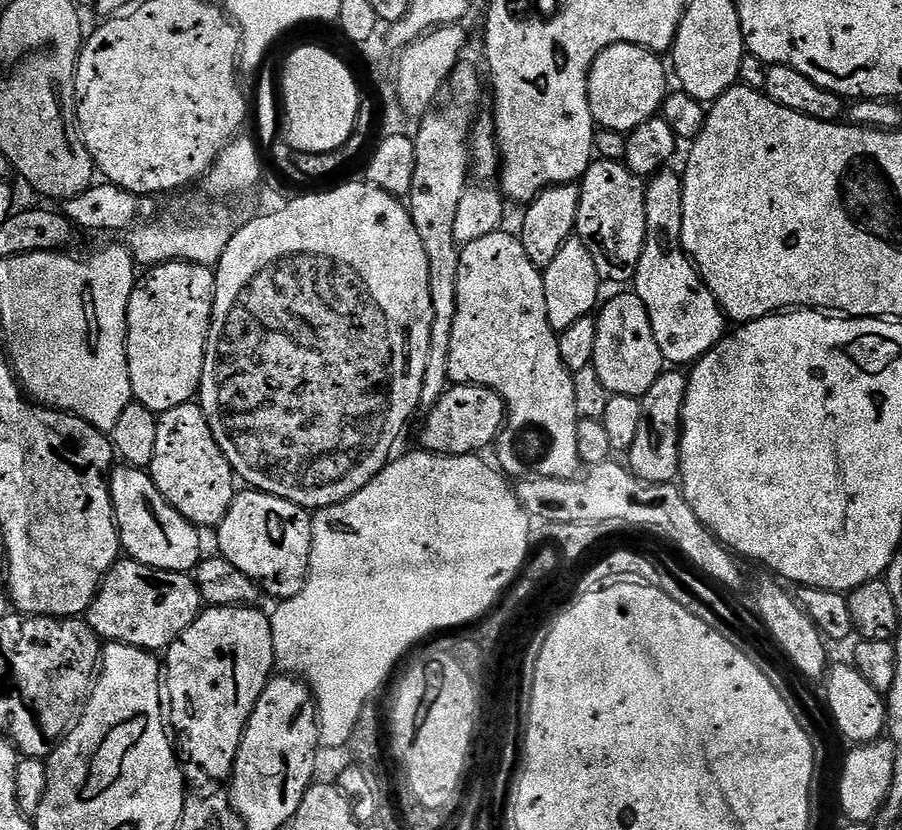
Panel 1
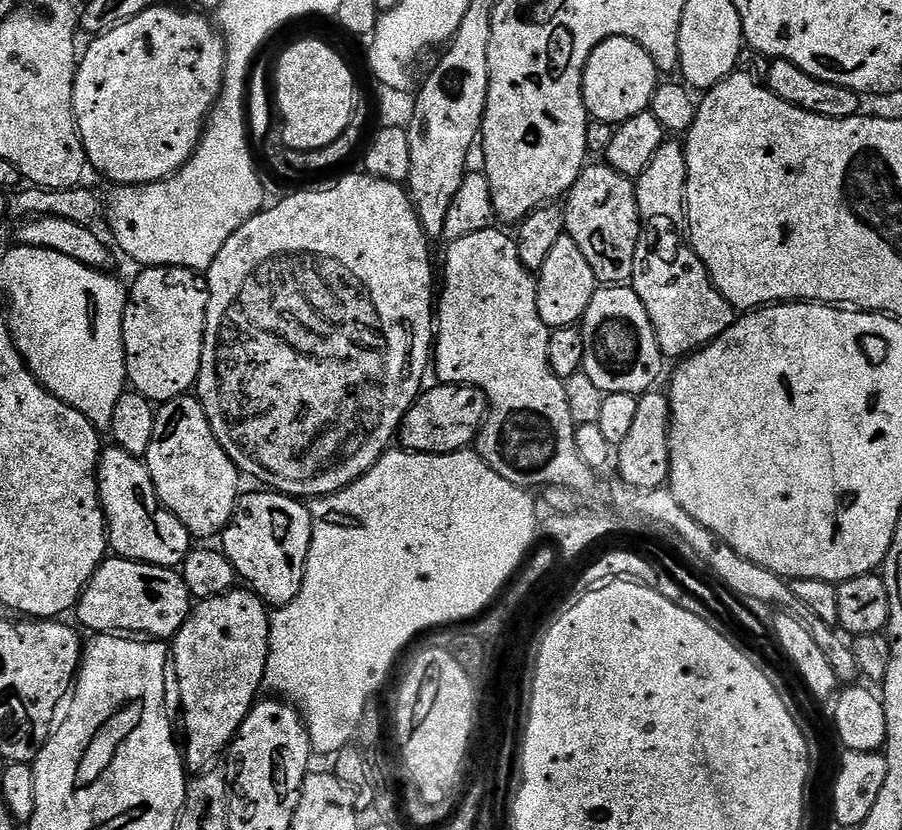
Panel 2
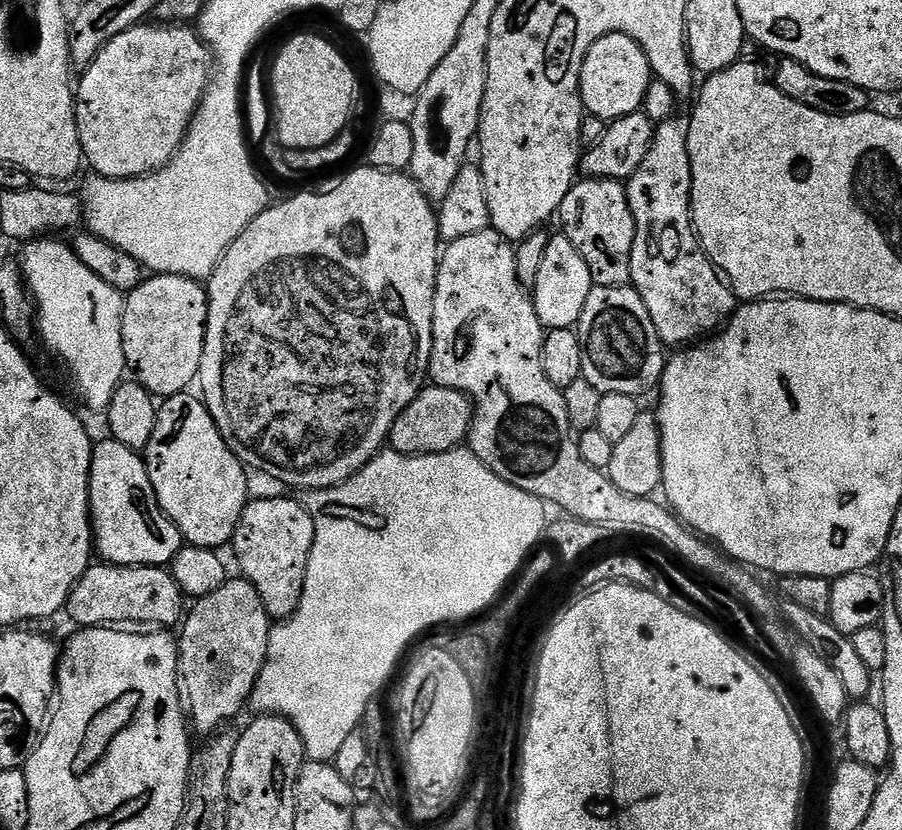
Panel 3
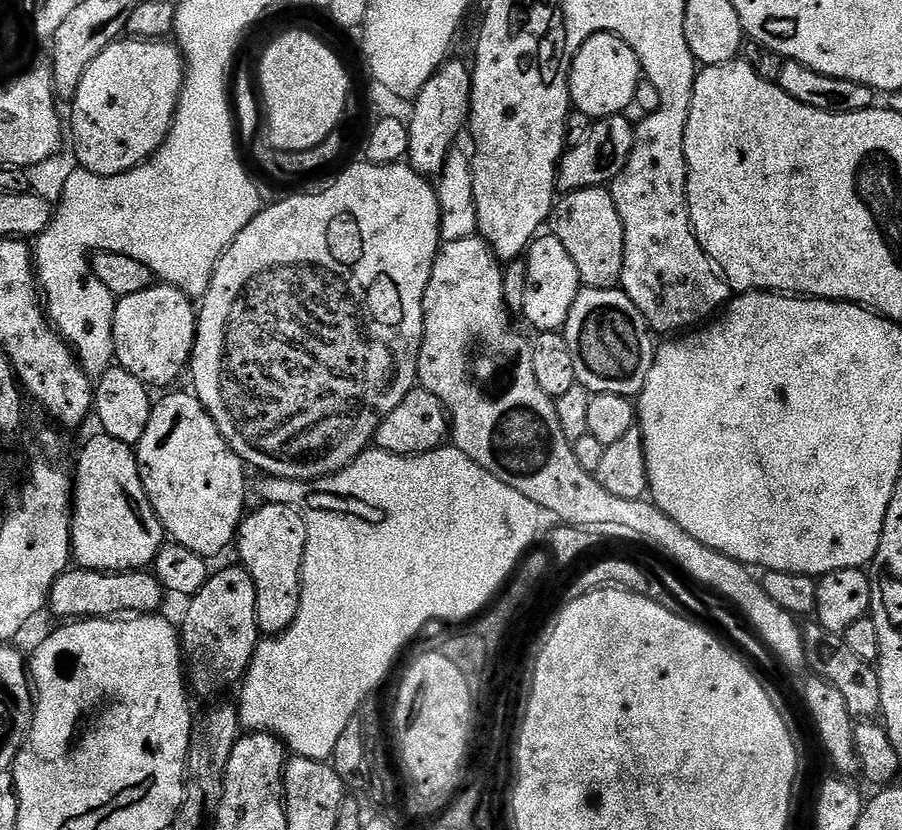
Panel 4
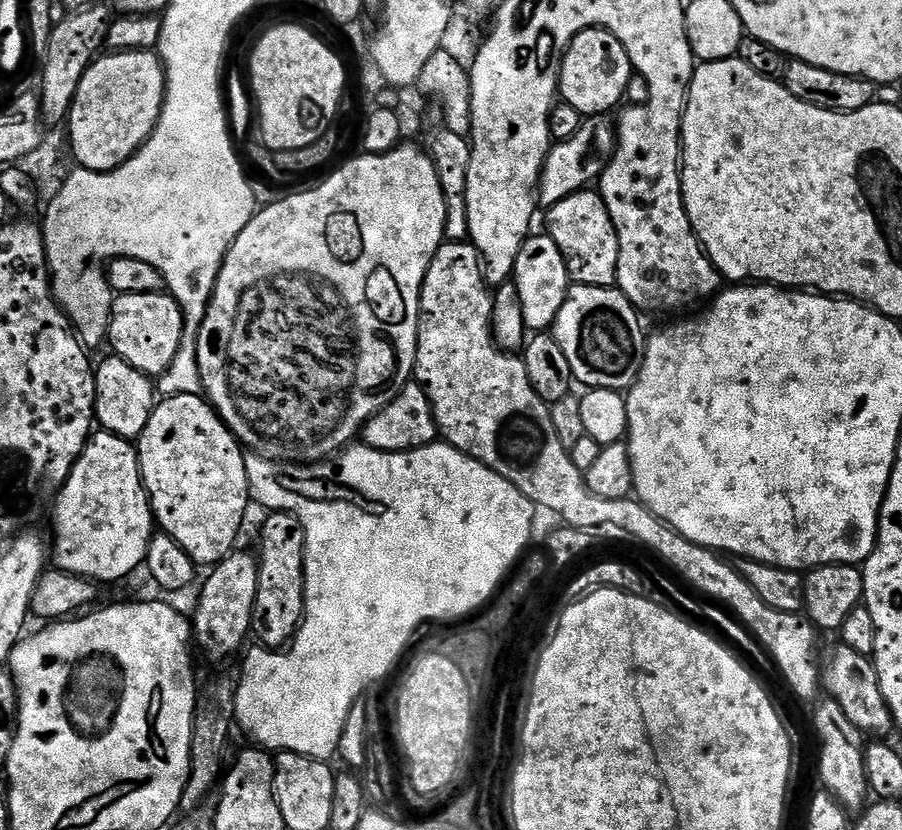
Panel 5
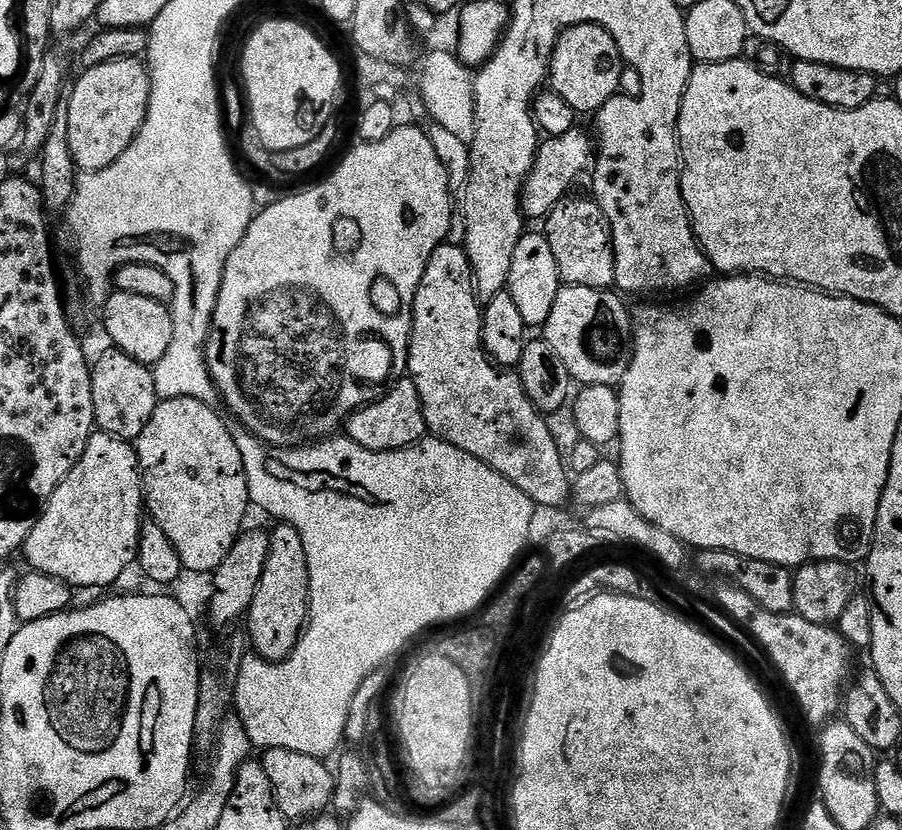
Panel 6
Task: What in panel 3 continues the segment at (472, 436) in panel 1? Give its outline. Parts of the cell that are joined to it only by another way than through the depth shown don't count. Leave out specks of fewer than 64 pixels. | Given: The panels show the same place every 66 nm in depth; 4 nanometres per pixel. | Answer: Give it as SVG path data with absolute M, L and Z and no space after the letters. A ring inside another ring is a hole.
M425 386L398 414L392 426L387 443L391 451L403 456L437 456L461 447L467 441L468 431L472 425L472 402L467 396L449 388Z

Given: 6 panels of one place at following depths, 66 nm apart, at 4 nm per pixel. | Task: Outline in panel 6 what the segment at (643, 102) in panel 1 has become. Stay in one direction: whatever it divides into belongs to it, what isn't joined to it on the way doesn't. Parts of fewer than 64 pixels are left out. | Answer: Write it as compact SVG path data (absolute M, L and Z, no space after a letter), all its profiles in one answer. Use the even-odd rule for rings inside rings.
M576 24L566 28L557 38L551 60L551 91L578 114L599 113L605 102L620 92L620 79L625 66L621 48L606 29L597 24Z

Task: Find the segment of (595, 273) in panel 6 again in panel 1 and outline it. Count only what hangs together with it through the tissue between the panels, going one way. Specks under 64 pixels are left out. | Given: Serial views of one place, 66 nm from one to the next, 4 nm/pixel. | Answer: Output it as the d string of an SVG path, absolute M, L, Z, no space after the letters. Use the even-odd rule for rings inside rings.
M593 159L579 181L578 218L575 235L590 250L601 281L624 284L635 281L646 242L646 184L619 160Z

